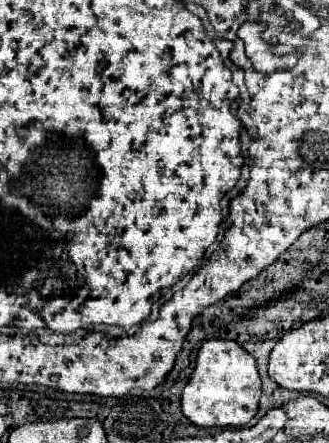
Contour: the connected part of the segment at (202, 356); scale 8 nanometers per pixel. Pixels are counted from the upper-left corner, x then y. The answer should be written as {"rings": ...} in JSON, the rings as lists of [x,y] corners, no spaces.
{"rings":[[[210,339],[200,347],[196,369],[182,393],[182,413],[198,427],[244,427],[260,403],[256,361],[232,339]]]}

